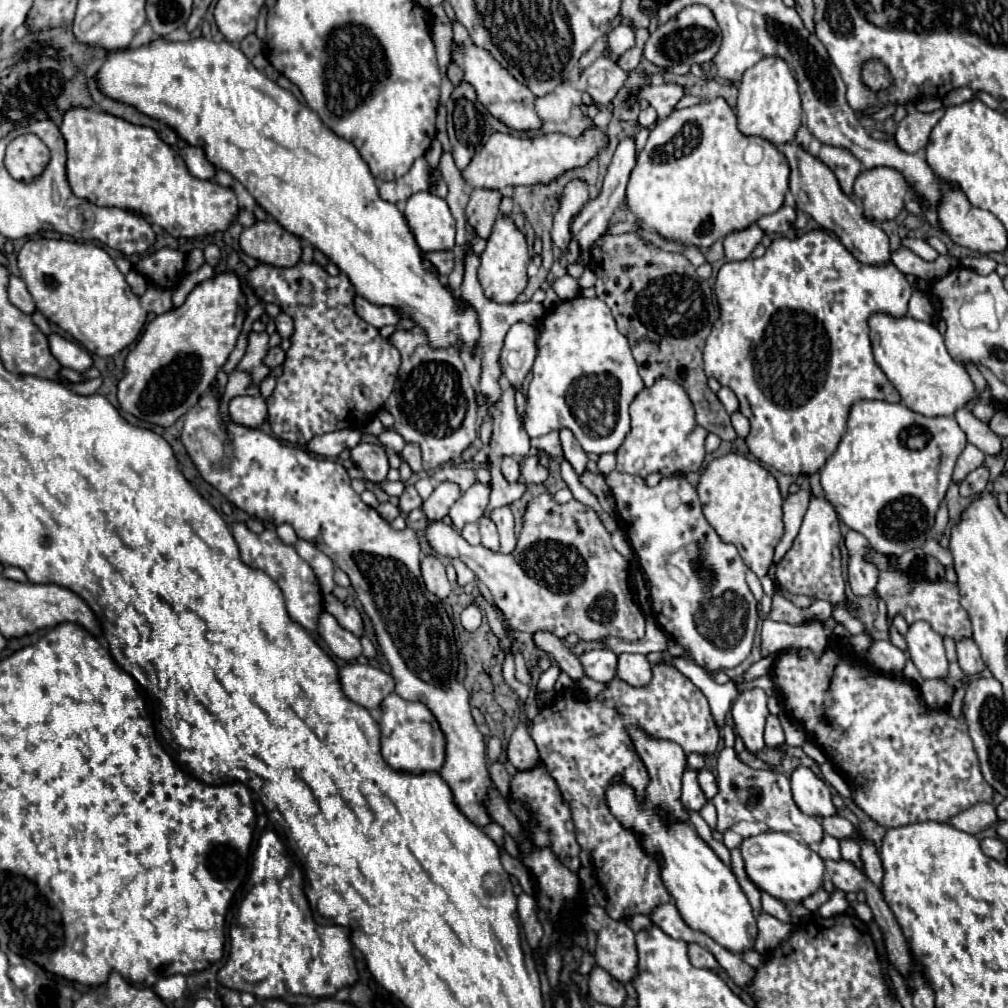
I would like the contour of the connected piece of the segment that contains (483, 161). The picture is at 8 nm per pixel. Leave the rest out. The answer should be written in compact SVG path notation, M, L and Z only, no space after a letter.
M592 127L578 139L570 139L568 135L542 135L536 139L522 139L504 133L492 133L484 147L472 157L468 167L462 171L464 181L470 187L482 189L504 189L518 185L534 185L546 183L546 179L554 179L554 175L562 175L562 171L580 167L588 163L600 149L606 145L606 133L598 127Z

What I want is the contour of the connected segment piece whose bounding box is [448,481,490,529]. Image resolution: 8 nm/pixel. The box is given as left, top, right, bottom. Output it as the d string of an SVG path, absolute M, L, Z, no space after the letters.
M476 481L452 507L450 507L450 519L454 527L462 529L466 523L478 521L478 515L486 511L488 507L488 497L490 497L490 487Z

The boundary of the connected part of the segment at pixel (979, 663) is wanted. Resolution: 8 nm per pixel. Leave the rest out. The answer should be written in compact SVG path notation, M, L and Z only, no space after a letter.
M972 639L958 641L956 651L958 651L958 663L966 675L976 675L986 669L986 663L980 655L980 649Z

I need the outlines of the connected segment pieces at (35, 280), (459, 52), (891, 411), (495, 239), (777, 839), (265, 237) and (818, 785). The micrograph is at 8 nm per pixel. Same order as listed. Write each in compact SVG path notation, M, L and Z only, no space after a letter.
M30 239L18 253L18 267L38 311L100 357L110 357L136 341L148 313L160 315L173 307L171 291L164 287L149 285L140 297L132 293L114 259L94 243Z
M452 43L452 61L456 61L462 67L464 79L476 89L478 99L484 106L486 114L500 119L506 127L516 129L516 131L530 131L530 129L542 127L542 119L538 117L534 109L536 95L526 85L518 83L488 51L482 51L480 47L474 47L474 45L458 47L456 43Z
M858 401L850 409L848 431L836 453L820 469L824 497L834 505L842 523L862 533L876 551L888 557L900 557L924 541L926 531L934 523L936 509L952 481L956 459L964 447L966 435L954 417L924 417L902 403Z
M498 215L492 235L488 237L486 249L480 255L480 267L478 267L478 281L486 293L488 299L496 303L514 303L514 299L524 291L526 287L526 265L530 261L528 247L524 235L518 231L510 215Z
M768 831L762 835L754 835L742 841L740 845L746 873L762 891L770 893L782 903L802 903L806 897L816 893L824 883L824 861L818 853L814 853L806 843L796 841L788 833Z
M258 221L244 229L240 235L240 247L246 255L276 267L292 267L302 255L300 239L280 223L276 225L276 221Z
M798 767L792 777L792 793L798 809L810 817L832 817L836 807L832 803L830 787L818 779L808 767Z

